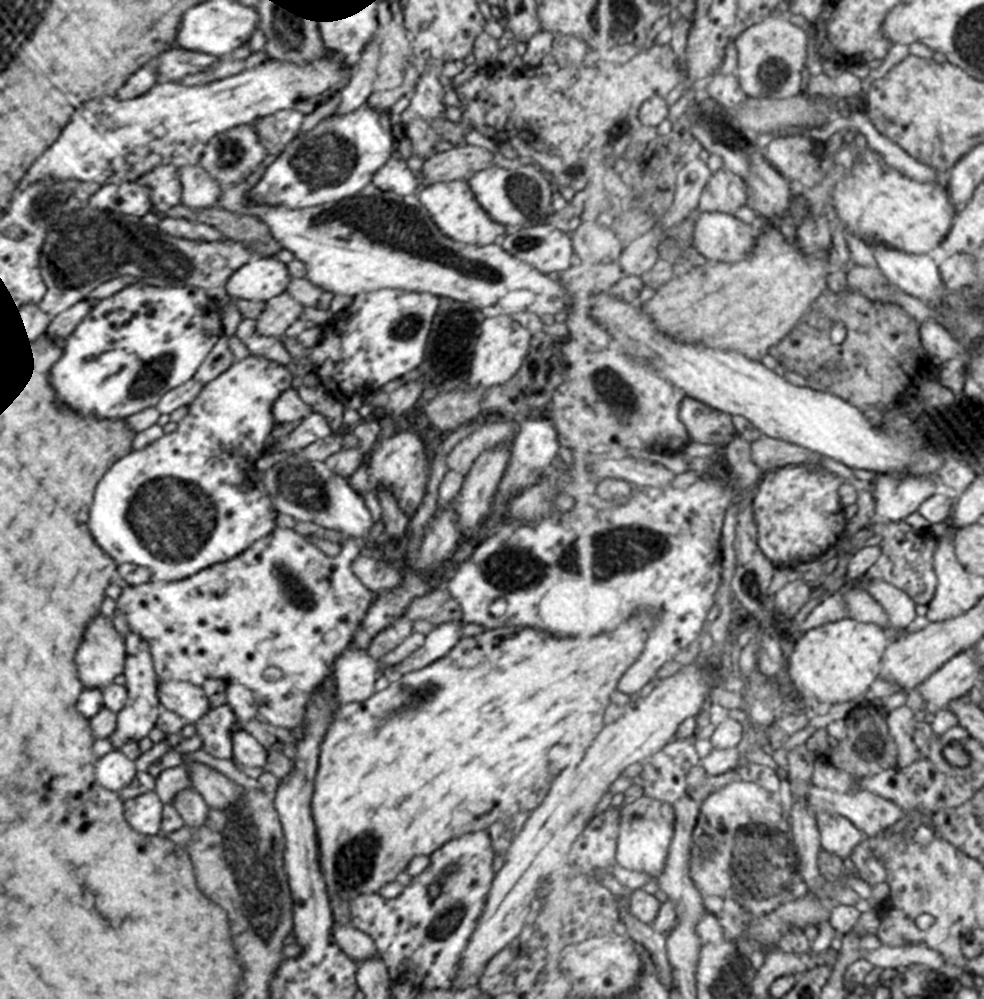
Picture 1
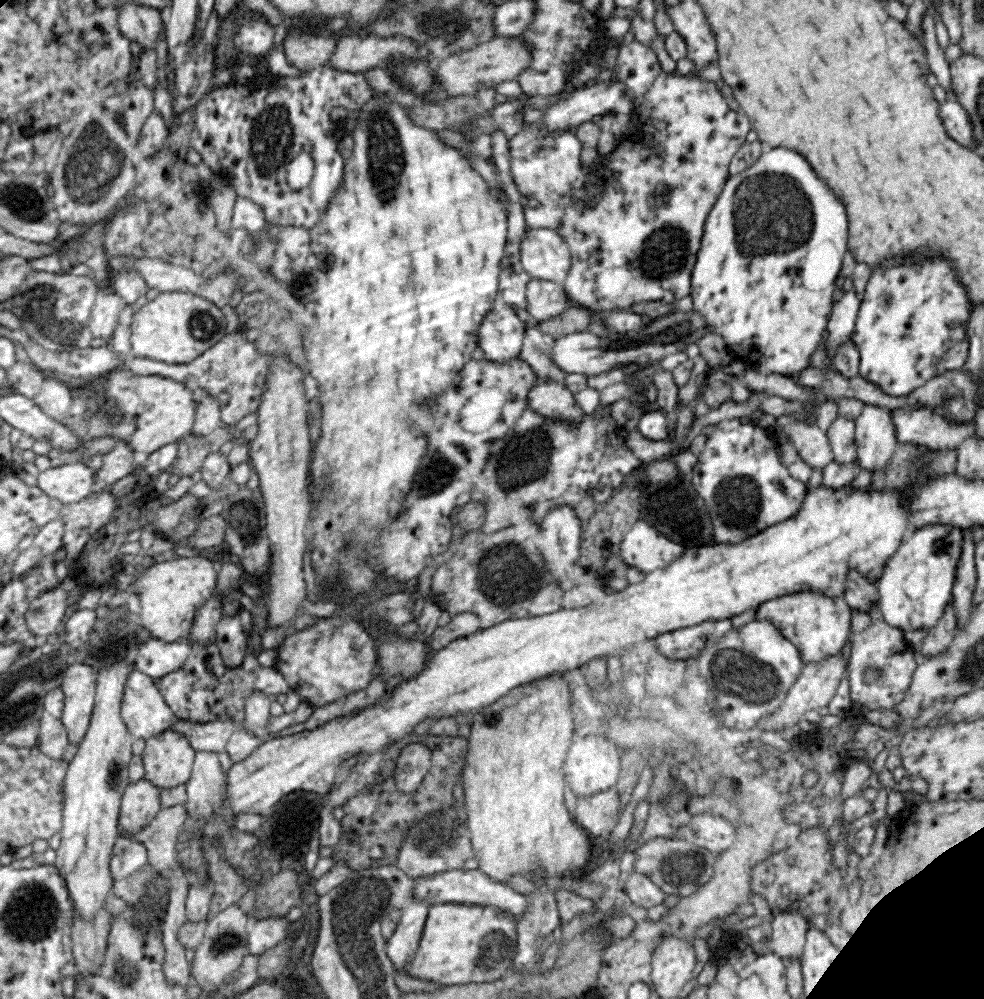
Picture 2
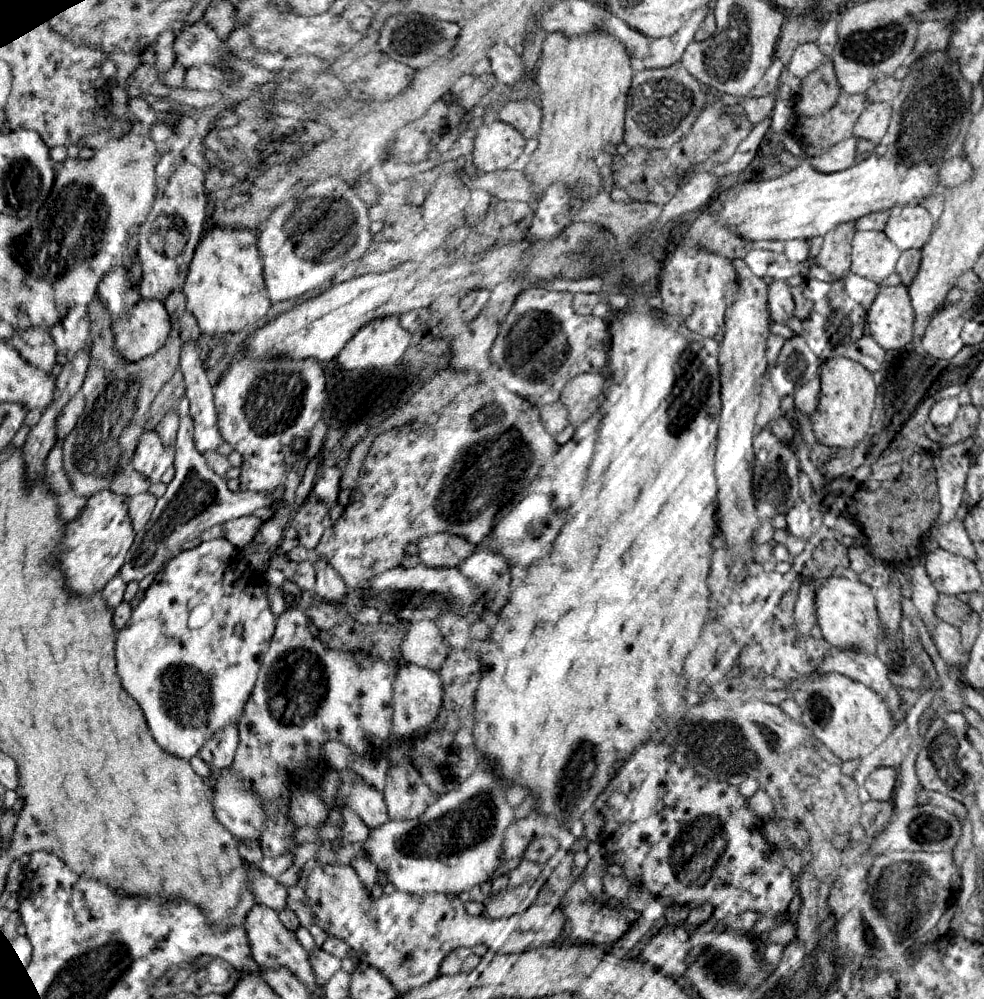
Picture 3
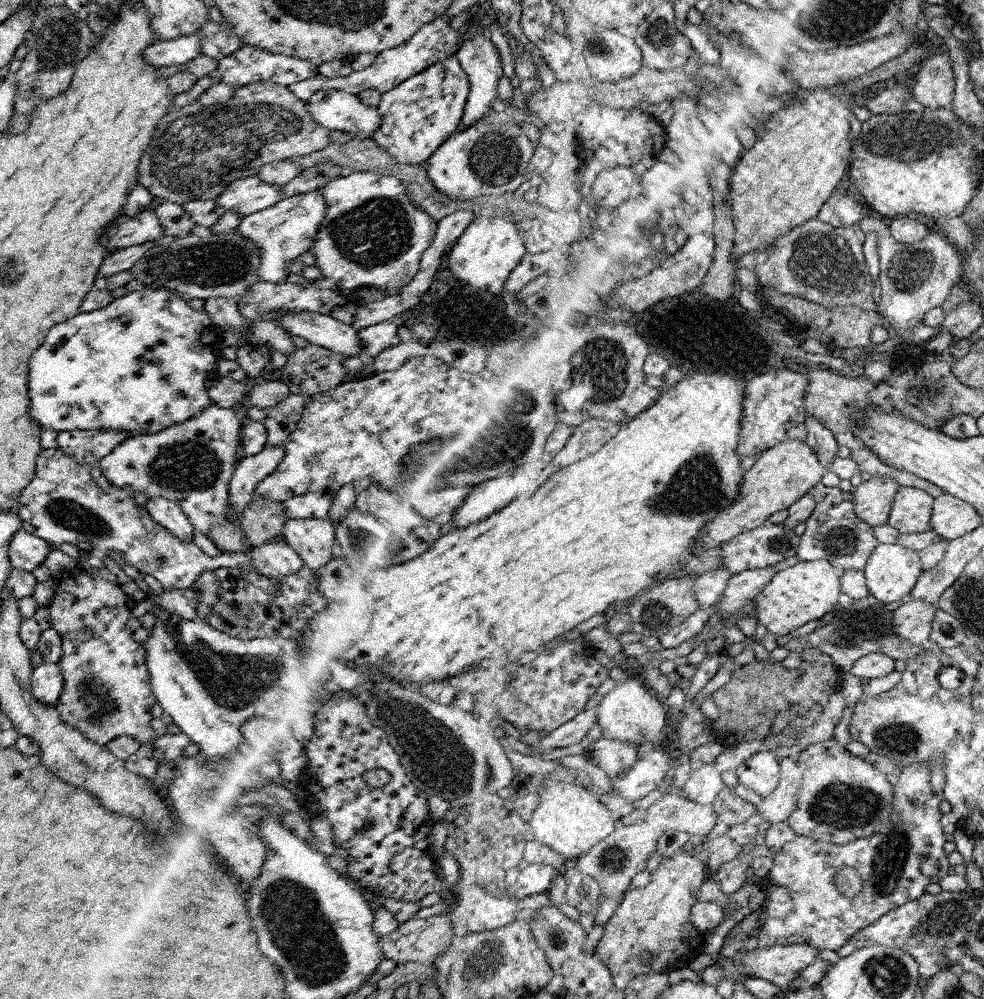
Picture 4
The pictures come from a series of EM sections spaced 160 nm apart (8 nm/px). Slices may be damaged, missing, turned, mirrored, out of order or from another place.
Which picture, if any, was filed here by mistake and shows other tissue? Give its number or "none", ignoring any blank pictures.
none

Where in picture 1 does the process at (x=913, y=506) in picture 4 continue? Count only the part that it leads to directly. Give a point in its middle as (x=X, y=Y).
(x=983, y=549)

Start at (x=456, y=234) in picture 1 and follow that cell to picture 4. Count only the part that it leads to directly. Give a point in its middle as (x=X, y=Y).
(x=417, y=116)

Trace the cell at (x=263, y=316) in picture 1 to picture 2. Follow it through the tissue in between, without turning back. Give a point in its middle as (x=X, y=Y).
(x=842, y=433)

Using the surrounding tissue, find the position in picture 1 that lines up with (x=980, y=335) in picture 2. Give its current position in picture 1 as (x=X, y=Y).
(x=114, y=286)

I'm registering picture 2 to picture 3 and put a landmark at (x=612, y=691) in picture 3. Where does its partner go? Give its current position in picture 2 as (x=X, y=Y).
(x=375, y=266)

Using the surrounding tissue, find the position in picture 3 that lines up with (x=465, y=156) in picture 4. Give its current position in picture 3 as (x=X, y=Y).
(x=287, y=270)

